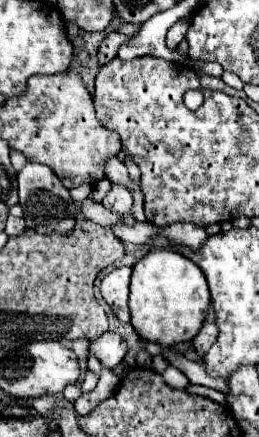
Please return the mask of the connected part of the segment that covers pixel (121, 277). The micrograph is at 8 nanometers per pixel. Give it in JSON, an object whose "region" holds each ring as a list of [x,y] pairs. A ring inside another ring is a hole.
{"region":[[[120,267],[120,269],[114,269],[112,273],[108,273],[102,279],[102,285],[100,285],[104,301],[112,307],[114,315],[122,323],[130,323],[130,311],[128,311],[128,283],[130,283],[130,275],[132,275],[130,267]]]}

